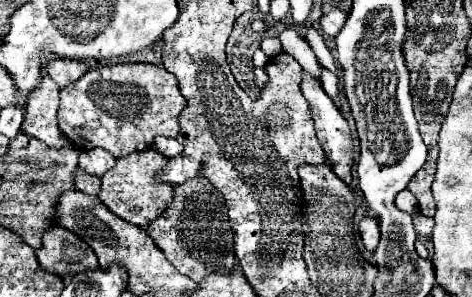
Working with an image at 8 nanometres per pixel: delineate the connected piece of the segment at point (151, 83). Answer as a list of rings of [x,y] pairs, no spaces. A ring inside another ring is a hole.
[[[125,63],[89,69],[79,81],[61,89],[59,129],[77,149],[101,147],[115,159],[151,147],[155,137],[177,137],[185,99],[173,73],[151,63]]]

